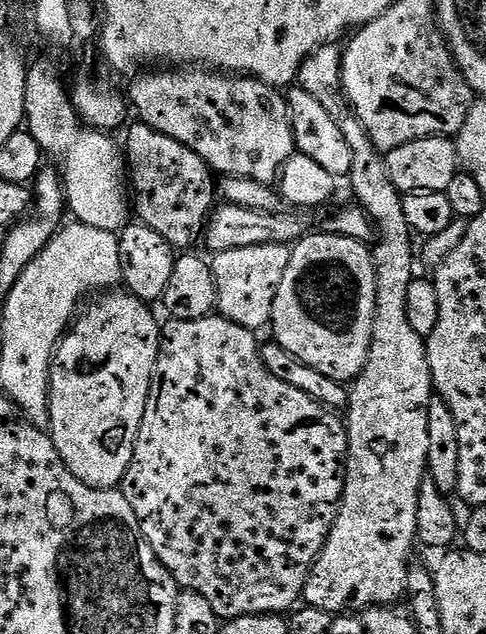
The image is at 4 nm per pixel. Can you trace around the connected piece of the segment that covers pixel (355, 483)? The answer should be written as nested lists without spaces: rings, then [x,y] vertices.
[[[328,44],[320,50],[314,50],[301,64],[297,82],[305,92],[309,92],[309,96],[313,96],[313,100],[317,100],[317,104],[321,104],[321,108],[325,108],[325,112],[329,112],[329,116],[333,116],[333,120],[337,120],[337,128],[341,128],[345,140],[349,140],[349,148],[353,148],[353,168],[349,183],[355,193],[354,201],[371,217],[377,231],[377,241],[373,246],[375,323],[367,363],[350,387],[351,401],[345,407],[349,457],[342,477],[343,501],[337,512],[337,520],[329,532],[329,540],[313,564],[303,589],[302,601],[313,608],[321,608],[321,612],[343,616],[348,612],[370,610],[372,606],[398,603],[403,590],[405,594],[408,589],[407,572],[412,561],[411,549],[417,546],[417,500],[427,474],[429,404],[433,397],[433,387],[426,341],[409,325],[409,312],[405,312],[405,296],[409,296],[409,284],[417,276],[417,250],[415,246],[411,247],[413,231],[405,220],[403,195],[389,176],[384,155],[367,135],[367,130],[355,115],[355,109],[343,91],[343,50],[337,47]]]

